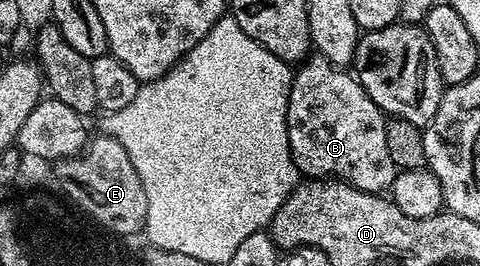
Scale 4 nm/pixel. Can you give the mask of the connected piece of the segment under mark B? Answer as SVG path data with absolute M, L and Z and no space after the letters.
M320 55L310 56L298 69L301 70L296 70L293 73L293 83L289 86L289 111L287 115L289 120L289 150L293 156L293 162L298 174L304 175L309 179L330 177L338 181L345 181L349 185L354 185L356 189L362 189L368 193L384 194L392 186L393 180L396 179L399 172L397 165L391 163L391 154L387 152L386 114L382 113L380 107L373 102L371 95L367 95L367 91L358 83L356 76L352 72L346 71L342 66L331 64L327 58Z

